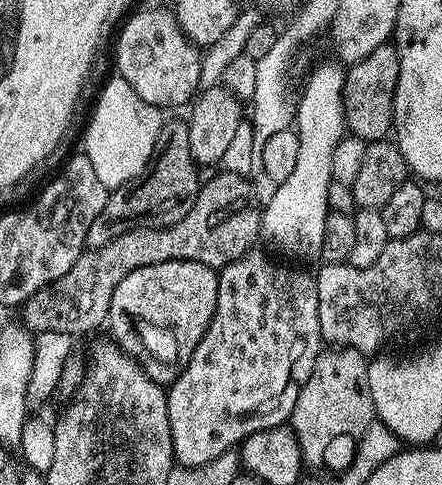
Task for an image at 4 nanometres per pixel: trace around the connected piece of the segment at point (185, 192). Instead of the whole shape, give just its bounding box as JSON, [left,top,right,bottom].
[85,121,199,247]

